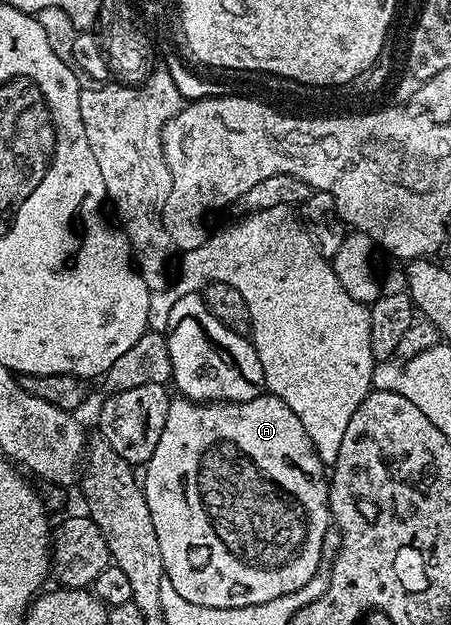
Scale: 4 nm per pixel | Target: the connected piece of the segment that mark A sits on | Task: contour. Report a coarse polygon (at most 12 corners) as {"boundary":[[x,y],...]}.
{"boundary":[[278,397],[171,400],[146,502],[188,603],[323,564],[328,473]]}

